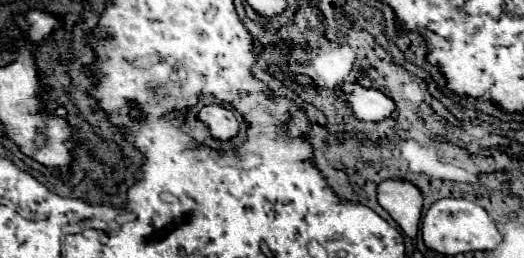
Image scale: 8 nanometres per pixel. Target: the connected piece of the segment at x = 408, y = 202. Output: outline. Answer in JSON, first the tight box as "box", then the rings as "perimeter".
{"box":[378,181,423,237],"perimeter":[[[382,181],[378,187],[380,205],[400,223],[406,235],[416,237],[422,217],[423,198],[408,181]]]}

